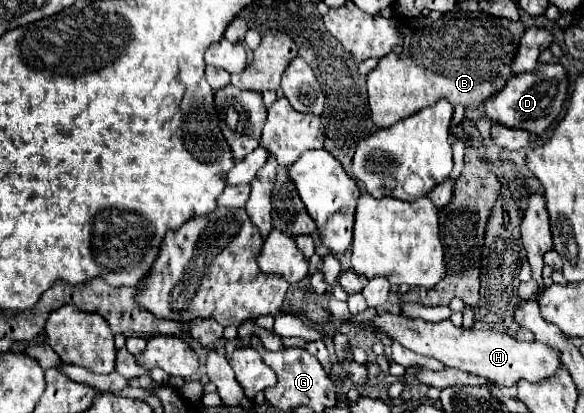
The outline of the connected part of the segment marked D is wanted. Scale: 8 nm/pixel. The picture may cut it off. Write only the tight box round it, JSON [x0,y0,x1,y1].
[484,63,568,135]

